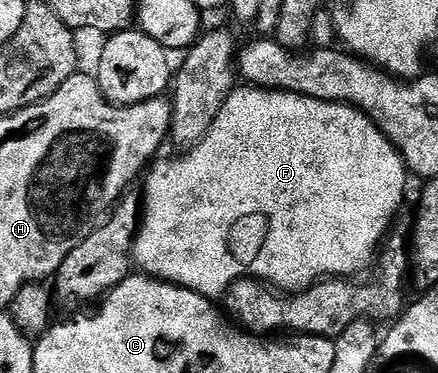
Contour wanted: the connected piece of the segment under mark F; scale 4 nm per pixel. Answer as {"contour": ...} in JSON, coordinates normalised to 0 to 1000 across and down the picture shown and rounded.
{"contour":[[[578,231],[537,233],[468,370],[409,418],[416,418],[409,429],[363,426],[331,464],[324,598],[315,606],[315,635],[306,643],[301,697],[313,716],[315,708],[324,716],[317,721],[331,737],[347,740],[354,751],[409,761],[416,772],[482,799],[514,796],[530,756],[564,745],[596,751],[637,777],[687,777],[737,745],[808,745],[833,732],[856,705],[868,657],[893,619],[890,598],[918,547],[918,523],[927,515],[927,472],[932,475],[927,434],[900,383],[822,292],[801,279],[740,273],[674,247],[619,247],[614,236]]]}

